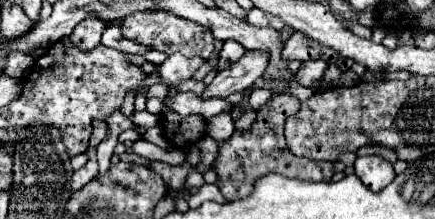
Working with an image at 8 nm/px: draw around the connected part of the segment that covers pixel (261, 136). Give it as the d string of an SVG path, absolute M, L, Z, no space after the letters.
M273 93L271 99L257 111L255 123L245 129L245 131L233 131L233 135L227 141L217 143L219 153L211 169L217 173L217 187L221 189L223 197L227 201L243 199L253 193L253 183L257 177L267 175L267 173L279 173L291 179L303 179L303 181L331 181L335 169L333 163L329 161L313 161L313 159L303 159L295 157L285 141L283 135L283 123L289 115L295 115L299 111L301 103L293 95L283 95L283 93Z

